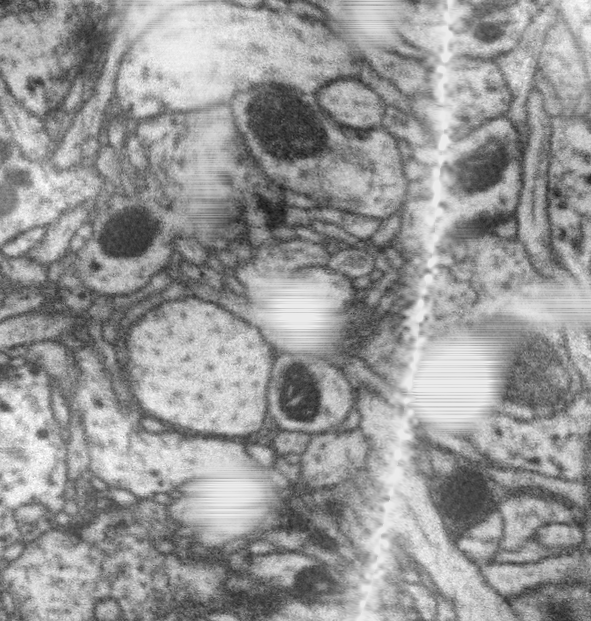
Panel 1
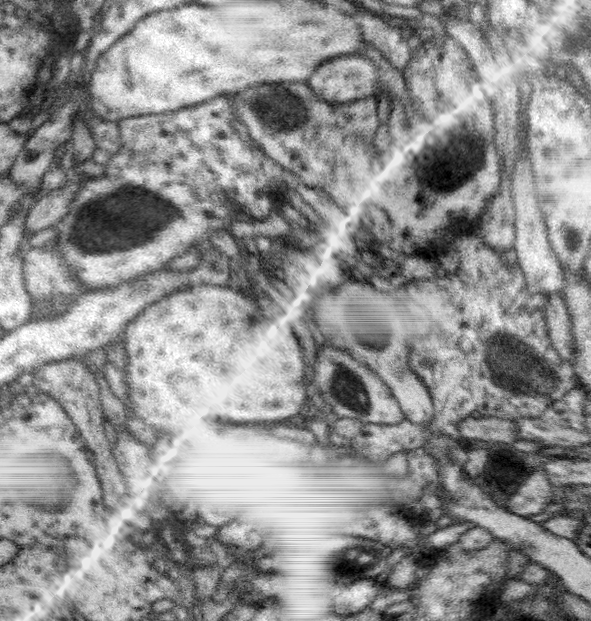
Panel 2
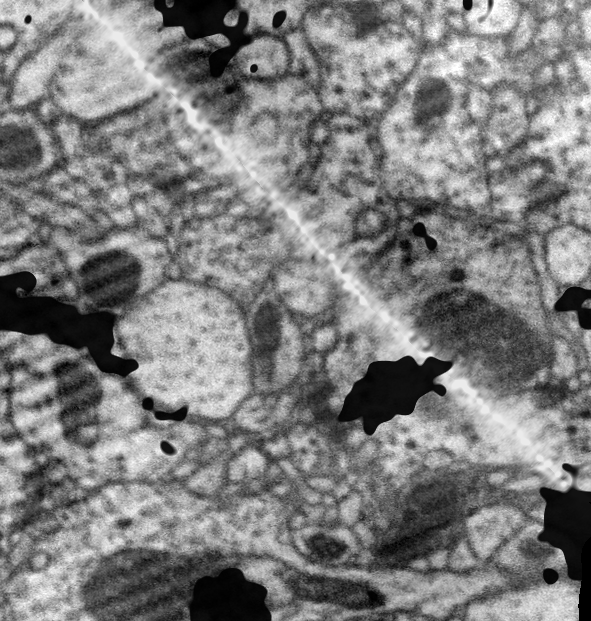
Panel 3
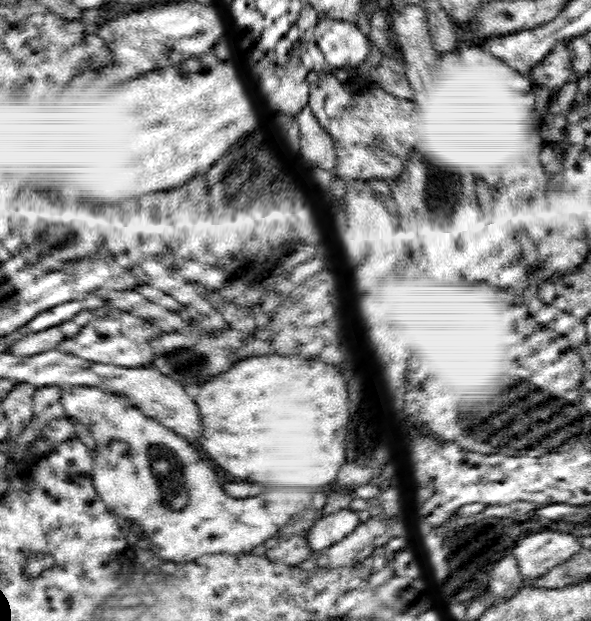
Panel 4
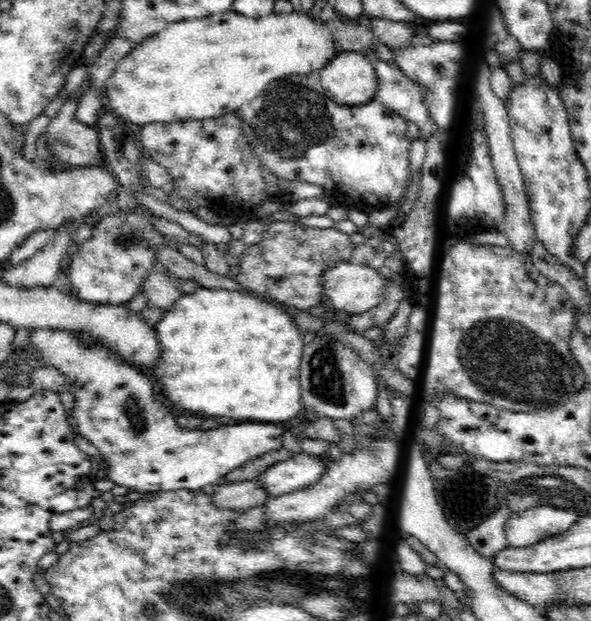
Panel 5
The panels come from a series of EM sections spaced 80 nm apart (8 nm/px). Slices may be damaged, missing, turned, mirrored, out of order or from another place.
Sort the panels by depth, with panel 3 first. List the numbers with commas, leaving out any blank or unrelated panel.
3, 4, 5, 1, 2

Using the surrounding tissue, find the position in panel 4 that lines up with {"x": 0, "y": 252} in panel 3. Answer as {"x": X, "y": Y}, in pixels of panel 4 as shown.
{"x": 58, "y": 328}

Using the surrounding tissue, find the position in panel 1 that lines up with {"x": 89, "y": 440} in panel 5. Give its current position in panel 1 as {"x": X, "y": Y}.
{"x": 68, "y": 420}

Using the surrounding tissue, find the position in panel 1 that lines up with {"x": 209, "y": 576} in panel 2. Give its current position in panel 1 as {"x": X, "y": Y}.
{"x": 158, "y": 580}

